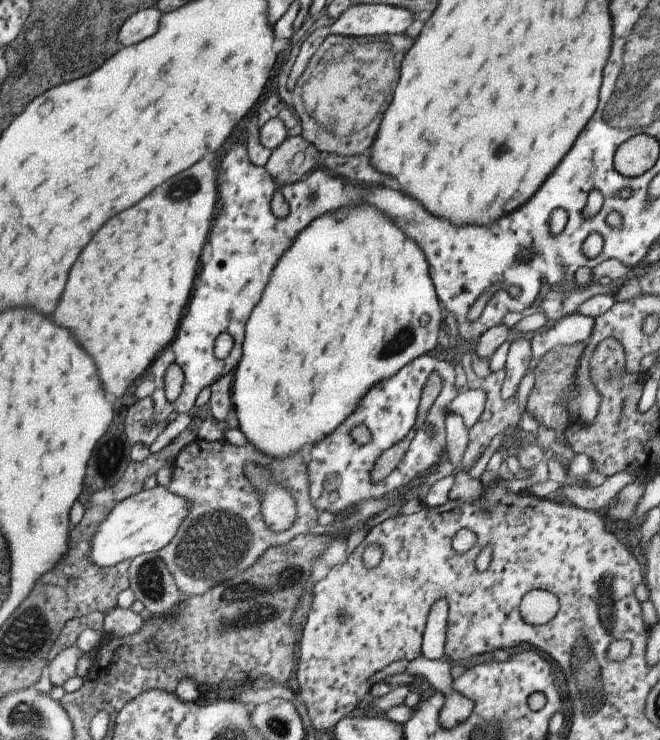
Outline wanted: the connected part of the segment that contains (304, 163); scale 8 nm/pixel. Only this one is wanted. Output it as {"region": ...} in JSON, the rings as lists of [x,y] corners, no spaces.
{"region":[[[301,135],[291,136],[274,148],[265,168],[278,186],[294,184],[321,166],[323,156],[323,152]]]}

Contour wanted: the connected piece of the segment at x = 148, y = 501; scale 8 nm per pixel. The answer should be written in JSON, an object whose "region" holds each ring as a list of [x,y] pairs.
{"region":[[[161,485],[129,496],[116,504],[114,510],[98,526],[98,532],[92,538],[88,560],[100,568],[110,568],[144,553],[157,553],[176,536],[190,508],[190,500]]]}

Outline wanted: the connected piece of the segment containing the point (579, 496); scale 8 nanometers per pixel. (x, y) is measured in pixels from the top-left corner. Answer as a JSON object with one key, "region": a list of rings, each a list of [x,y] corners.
{"region":[[[619,472],[608,477],[600,486],[593,488],[585,484],[576,484],[576,486],[561,489],[560,494],[577,507],[600,513],[611,501],[614,501],[622,488],[626,488],[630,482],[634,481],[635,478],[632,474]]]}

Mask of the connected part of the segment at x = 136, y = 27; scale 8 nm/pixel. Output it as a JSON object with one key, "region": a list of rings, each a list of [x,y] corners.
{"region":[[[155,6],[135,12],[118,30],[120,44],[132,46],[132,44],[152,36],[160,24],[162,15],[163,13]]]}

